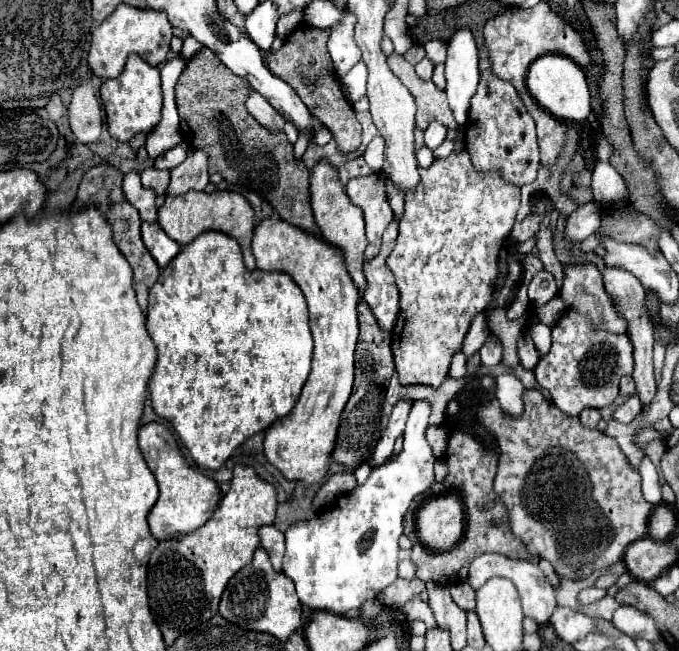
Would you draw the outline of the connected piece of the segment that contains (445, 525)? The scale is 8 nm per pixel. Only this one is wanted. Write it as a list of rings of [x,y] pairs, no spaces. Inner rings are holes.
[[[455,492],[427,500],[417,514],[417,530],[429,550],[449,550],[463,534],[463,504]]]

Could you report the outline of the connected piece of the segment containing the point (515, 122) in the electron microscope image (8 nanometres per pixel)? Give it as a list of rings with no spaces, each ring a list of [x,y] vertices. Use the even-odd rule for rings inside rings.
[[[485,42],[479,48],[479,86],[471,98],[469,120],[465,124],[465,148],[471,154],[475,168],[479,170],[501,170],[505,180],[523,186],[535,180],[539,170],[539,146],[535,136],[535,122],[527,112],[523,100],[511,82],[499,80],[493,74],[489,48]]]

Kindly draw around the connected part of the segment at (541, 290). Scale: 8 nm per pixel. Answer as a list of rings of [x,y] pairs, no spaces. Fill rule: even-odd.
[[[545,270],[541,274],[537,274],[537,276],[533,276],[533,280],[529,284],[529,290],[527,290],[533,308],[541,308],[551,298],[555,298],[557,292],[559,292],[559,288],[555,284],[555,278]]]

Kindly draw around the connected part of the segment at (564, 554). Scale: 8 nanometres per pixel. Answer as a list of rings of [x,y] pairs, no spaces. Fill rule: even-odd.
[[[525,390],[523,400],[525,412],[521,418],[503,416],[497,400],[491,400],[479,410],[479,422],[495,434],[501,448],[495,492],[509,510],[513,534],[523,540],[529,552],[549,560],[561,578],[579,580],[609,568],[625,554],[625,548],[631,542],[647,534],[653,506],[643,498],[639,472],[629,466],[615,438],[585,428],[575,416],[565,416],[537,390]]]

